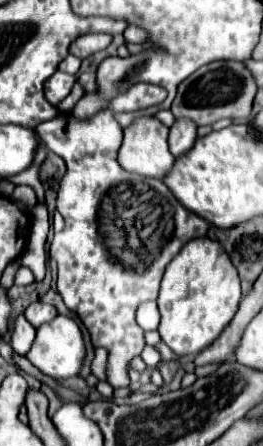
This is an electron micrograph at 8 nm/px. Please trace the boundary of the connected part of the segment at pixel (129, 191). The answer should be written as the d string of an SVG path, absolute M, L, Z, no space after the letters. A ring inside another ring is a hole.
M139 82L111 100L105 112L89 120L79 122L67 112L35 128L35 134L47 148L67 162L67 172L57 196L57 210L65 218L65 230L55 234L49 248L49 256L57 260L59 266L57 290L65 306L73 310L89 330L91 344L109 352L107 382L113 388L129 386L127 364L145 348L145 332L135 322L139 304L157 300L165 266L185 242L195 236L205 236L209 230L209 222L185 210L163 180L149 178L147 182L139 174L125 172L117 162L121 126L113 114L135 112L159 104L166 97L167 92L161 86ZM107 220L115 220L109 222L113 224L109 232Z

